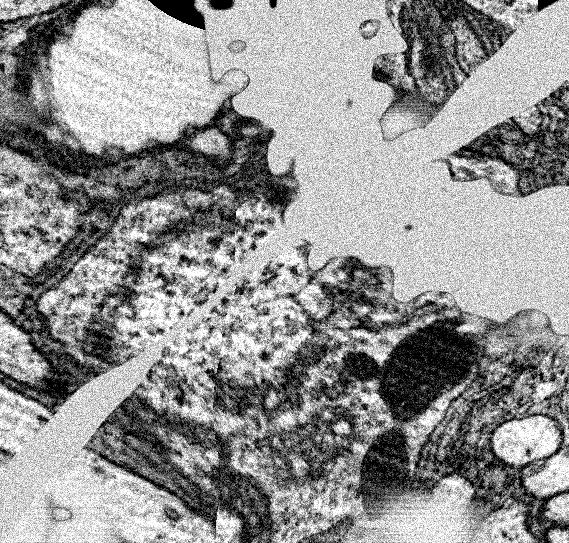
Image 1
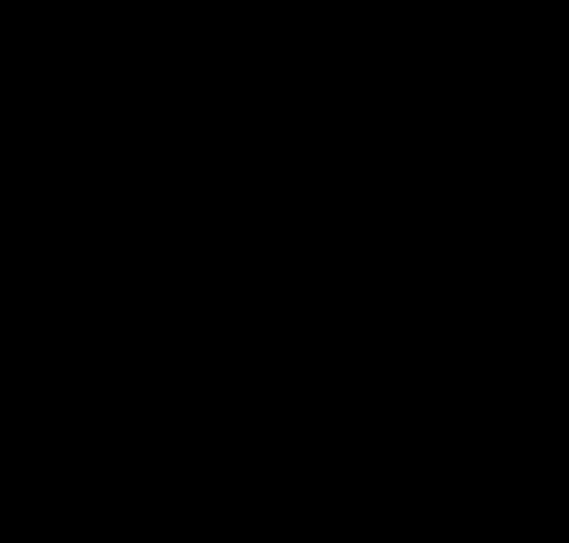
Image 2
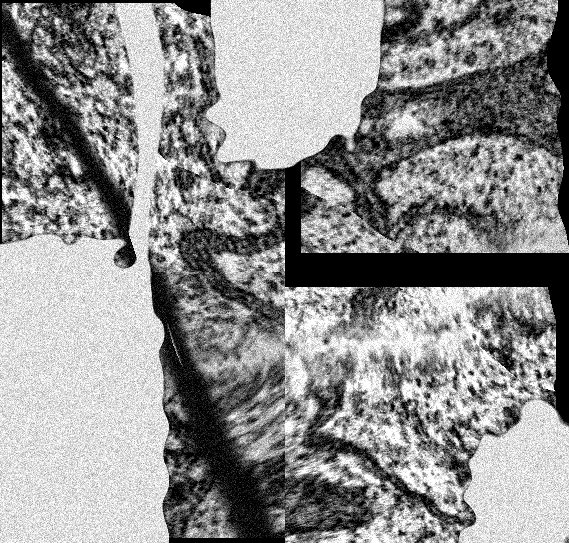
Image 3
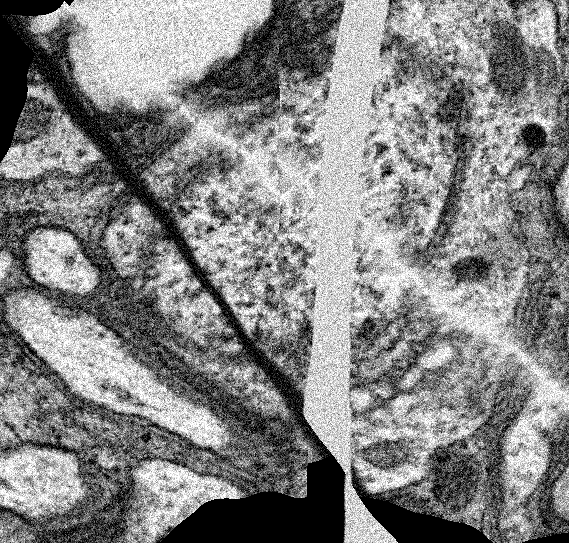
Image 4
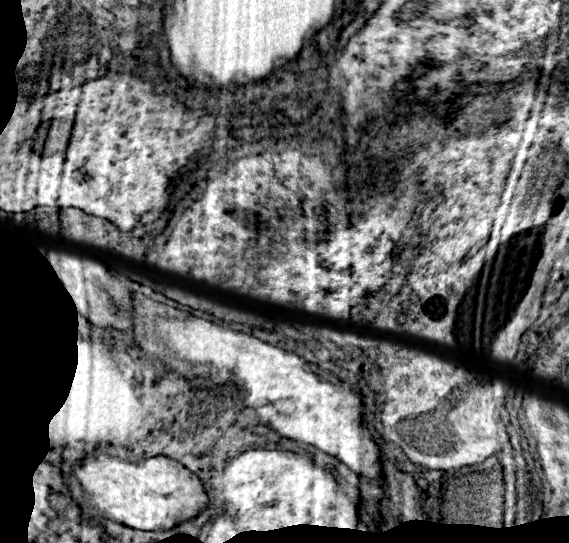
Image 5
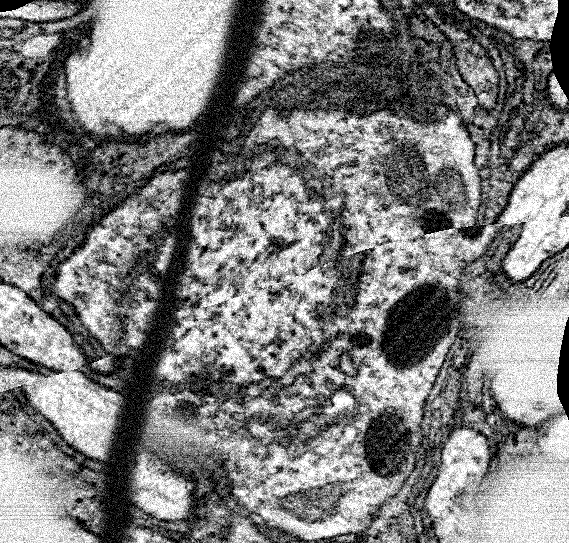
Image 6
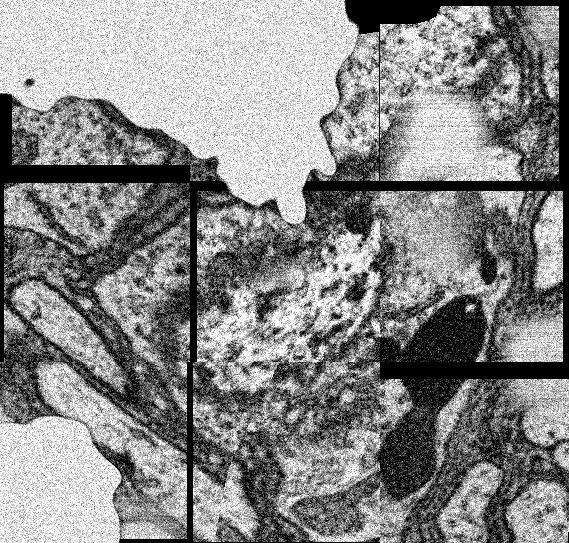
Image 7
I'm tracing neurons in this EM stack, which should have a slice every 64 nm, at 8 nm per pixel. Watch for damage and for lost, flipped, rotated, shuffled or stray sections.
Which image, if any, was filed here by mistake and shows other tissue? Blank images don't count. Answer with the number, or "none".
3

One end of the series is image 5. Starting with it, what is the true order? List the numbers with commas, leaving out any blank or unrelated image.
5, 7, 1, 6, 4

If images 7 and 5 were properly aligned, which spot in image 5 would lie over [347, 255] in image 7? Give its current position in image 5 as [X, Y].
[380, 219]

